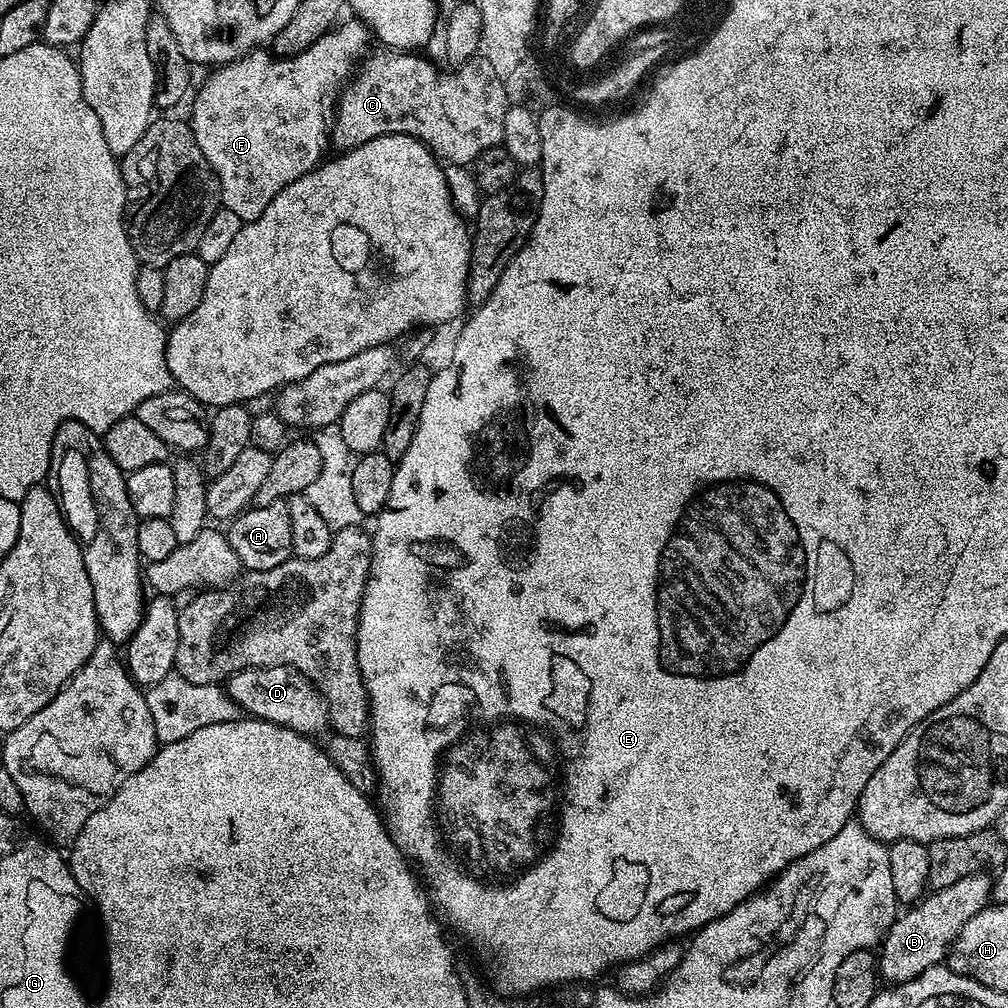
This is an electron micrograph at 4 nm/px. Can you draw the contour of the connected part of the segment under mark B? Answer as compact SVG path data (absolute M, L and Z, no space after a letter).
M975 872L954 882L954 886L929 891L919 902L901 911L895 922L888 928L888 933L885 934L878 948L878 967L881 977L889 985L901 984L910 978L916 978L918 974L922 974L922 970L930 970L935 964L944 964L962 926L966 926L966 922L970 922L970 918L974 918L974 914L978 914L989 903L992 881L993 877L988 872Z

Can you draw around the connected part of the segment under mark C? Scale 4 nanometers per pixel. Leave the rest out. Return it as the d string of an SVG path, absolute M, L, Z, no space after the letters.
M379 50L373 51L359 65L358 71L344 85L339 101L334 109L334 119L330 125L330 140L333 145L337 144L337 149L347 150L349 148L357 148L366 142L370 142L374 138L382 138L383 136L413 136L415 140L421 140L427 148L430 149L433 156L437 160L448 166L468 166L476 160L480 152L490 150L491 147L502 145L502 121L506 118L506 110L510 103L508 92L504 89L505 81L500 79L498 74L494 72L494 67L490 66L490 62L483 58L473 58L459 65L452 72L439 72L434 65L428 60L423 60L420 54L412 50Z

